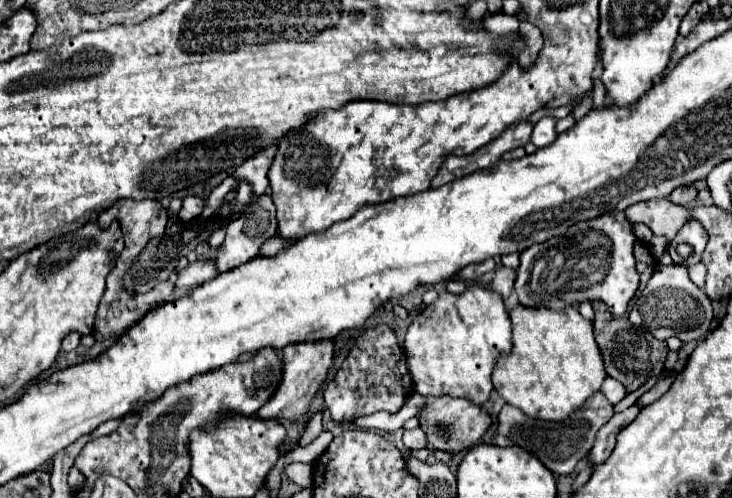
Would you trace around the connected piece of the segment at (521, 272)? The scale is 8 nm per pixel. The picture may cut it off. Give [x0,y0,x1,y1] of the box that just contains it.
[516,211,640,317]

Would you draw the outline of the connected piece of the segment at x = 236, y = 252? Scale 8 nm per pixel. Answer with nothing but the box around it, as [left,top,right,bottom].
[216,195,278,271]

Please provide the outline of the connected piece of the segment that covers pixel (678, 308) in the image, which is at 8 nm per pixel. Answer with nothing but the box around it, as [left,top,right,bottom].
[630,265,712,341]

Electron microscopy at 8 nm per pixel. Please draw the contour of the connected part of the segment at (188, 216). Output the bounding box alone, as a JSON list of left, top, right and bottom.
[178,197,204,223]

